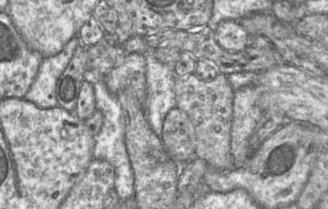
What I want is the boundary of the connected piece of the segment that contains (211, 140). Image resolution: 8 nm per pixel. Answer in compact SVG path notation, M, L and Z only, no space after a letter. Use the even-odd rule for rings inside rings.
M194 72L185 77L176 77L174 93L176 107L184 111L193 124L196 157L203 159L210 168L217 171L232 169L230 132L234 89L231 87L227 75L218 73L212 80L201 80Z

